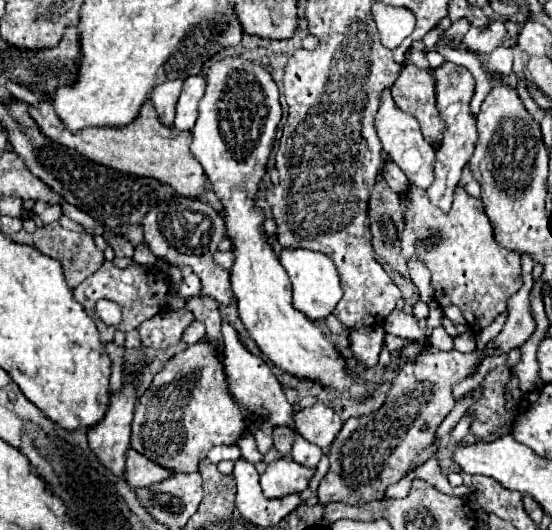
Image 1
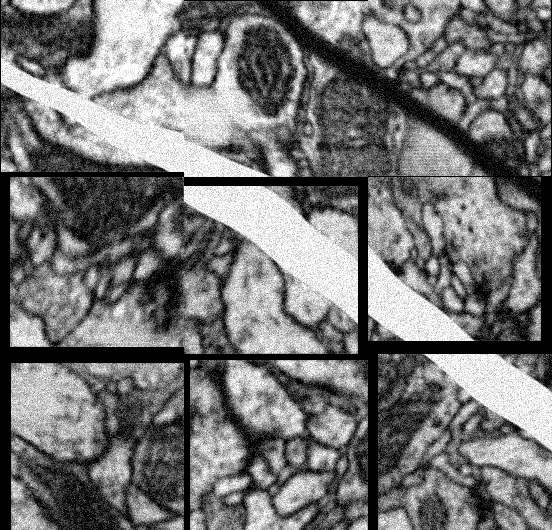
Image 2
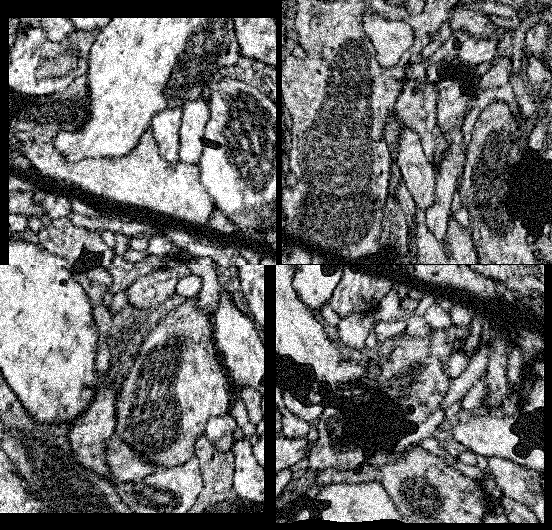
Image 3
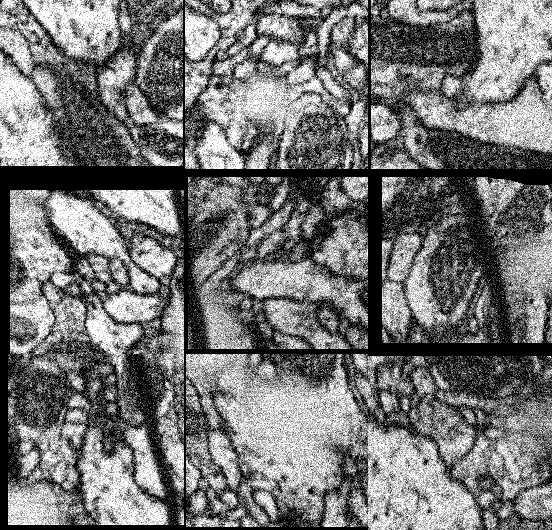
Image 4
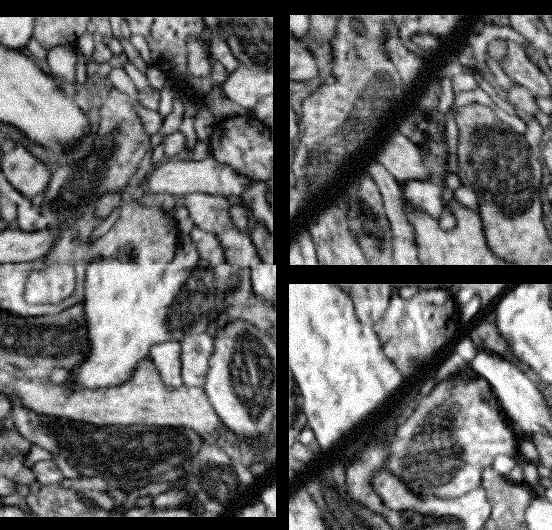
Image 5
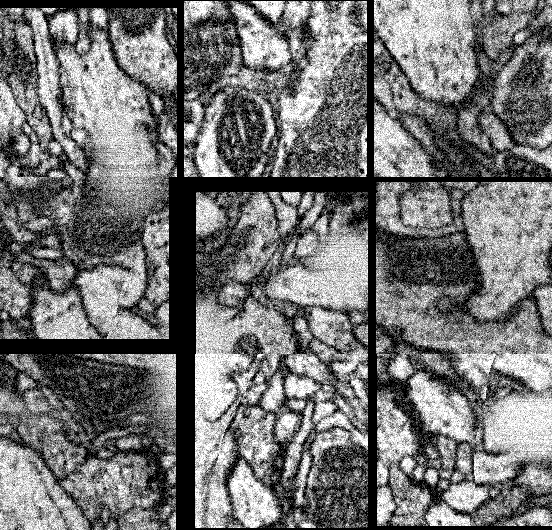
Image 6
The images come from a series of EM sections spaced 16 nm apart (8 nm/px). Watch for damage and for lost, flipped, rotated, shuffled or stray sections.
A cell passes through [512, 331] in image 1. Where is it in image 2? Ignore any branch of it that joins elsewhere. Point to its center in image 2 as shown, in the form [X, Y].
[527, 286]

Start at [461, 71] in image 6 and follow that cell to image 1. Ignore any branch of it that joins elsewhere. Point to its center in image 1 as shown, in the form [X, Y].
[50, 346]

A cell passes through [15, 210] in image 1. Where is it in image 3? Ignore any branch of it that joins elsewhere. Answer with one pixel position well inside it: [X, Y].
[21, 203]

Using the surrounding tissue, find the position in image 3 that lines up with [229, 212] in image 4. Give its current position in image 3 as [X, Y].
[419, 368]

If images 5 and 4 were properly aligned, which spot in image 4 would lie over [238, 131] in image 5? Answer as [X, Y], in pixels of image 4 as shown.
[345, 230]

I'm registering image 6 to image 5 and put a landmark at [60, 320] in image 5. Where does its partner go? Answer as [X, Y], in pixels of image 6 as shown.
[441, 245]

